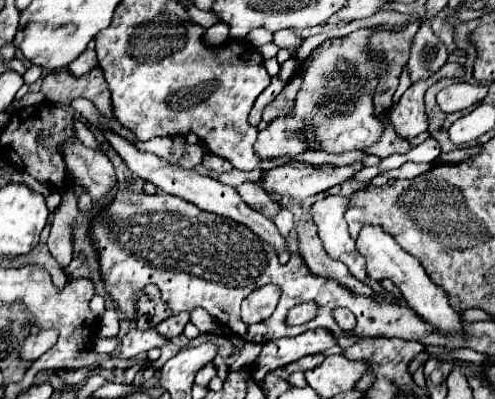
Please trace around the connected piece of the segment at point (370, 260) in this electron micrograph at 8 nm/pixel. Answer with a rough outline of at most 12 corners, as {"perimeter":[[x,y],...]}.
{"perimeter":[[380,227],[356,239],[370,281],[384,277],[436,331],[460,331],[446,291]]}

